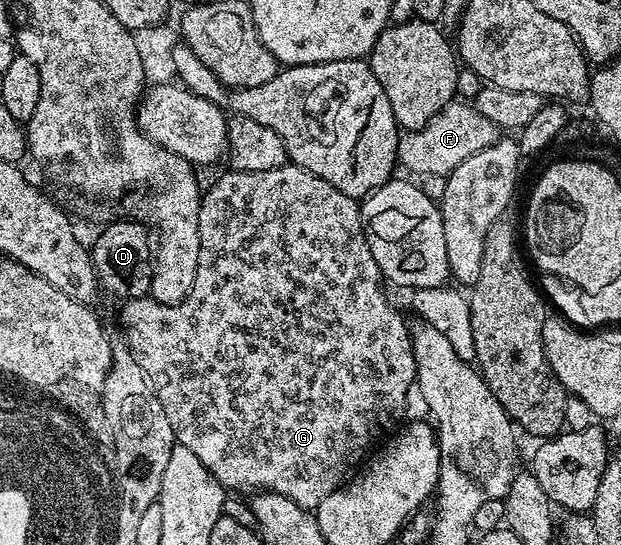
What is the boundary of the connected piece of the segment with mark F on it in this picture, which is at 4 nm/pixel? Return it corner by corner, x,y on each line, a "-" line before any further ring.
455,99
445,105
435,117
422,129
407,132
398,142
398,159
401,168
410,173
422,173
431,177
448,175
468,155
476,155
476,151
484,151
492,143
500,140
500,130
492,123
492,119
484,119
473,104
466,105
461,99

